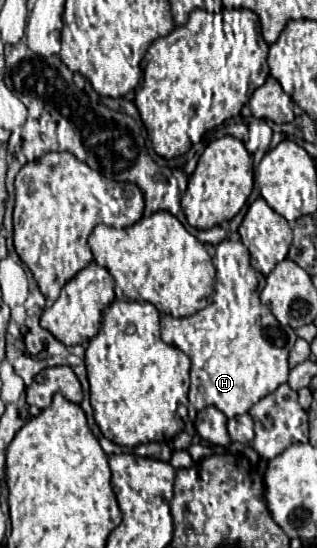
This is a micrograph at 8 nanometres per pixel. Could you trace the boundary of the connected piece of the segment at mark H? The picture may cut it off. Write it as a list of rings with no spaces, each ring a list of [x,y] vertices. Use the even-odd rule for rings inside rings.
[[[221,241],[215,247],[213,263],[217,269],[215,291],[207,307],[183,319],[161,317],[161,339],[191,359],[189,399],[193,407],[201,411],[215,405],[227,417],[235,417],[247,413],[253,403],[287,381],[287,355],[297,335],[291,327],[283,327],[269,309],[263,309],[259,293],[265,287],[265,275],[251,267],[243,243]]]

